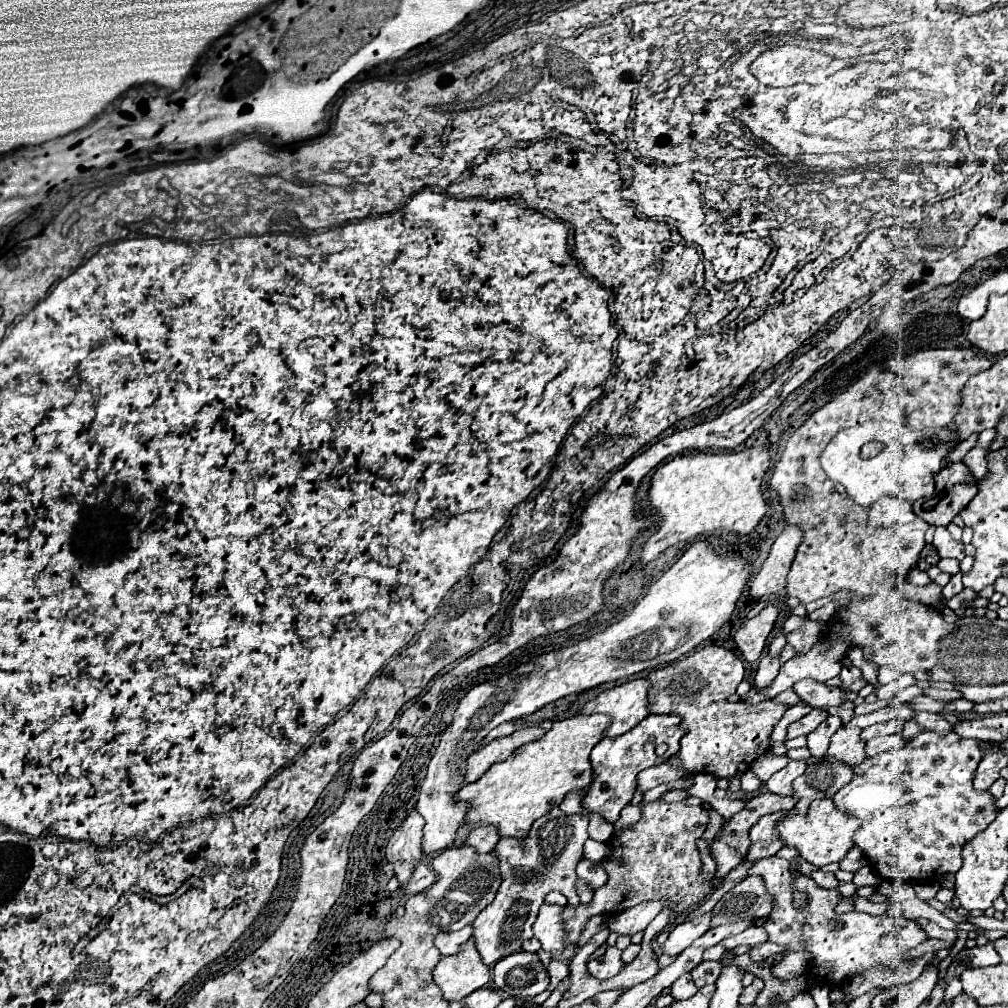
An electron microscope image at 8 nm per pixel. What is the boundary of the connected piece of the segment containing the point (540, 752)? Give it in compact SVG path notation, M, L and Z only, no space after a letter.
M604 714L572 716L558 720L538 740L514 750L514 754L494 764L478 782L464 784L456 794L456 802L466 802L466 822L482 822L482 826L496 826L502 838L524 838L534 820L558 806L572 790L582 790L590 784L590 750L602 740L610 718Z

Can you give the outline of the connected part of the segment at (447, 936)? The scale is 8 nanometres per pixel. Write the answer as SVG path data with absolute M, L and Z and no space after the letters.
M468 924L468 926L460 928L460 930L456 930L456 932L440 932L440 934L436 936L434 944L438 946L438 950L440 950L440 954L442 954L442 956L456 954L456 952L460 950L460 946L462 946L464 942L468 942L468 940L470 940L472 930L474 930L474 928Z

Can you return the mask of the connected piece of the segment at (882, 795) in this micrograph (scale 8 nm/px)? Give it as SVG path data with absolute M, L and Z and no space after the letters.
M922 734L904 748L888 750L876 756L868 756L862 764L854 766L854 778L842 790L834 794L834 804L844 814L862 818L864 824L858 826L854 834L854 844L866 854L870 864L882 878L894 878L904 882L930 882L944 874L954 874L962 866L962 848L970 838L982 832L992 818L998 816L996 800L988 790L974 790L972 778L978 762L982 760L982 742L964 740L956 734Z

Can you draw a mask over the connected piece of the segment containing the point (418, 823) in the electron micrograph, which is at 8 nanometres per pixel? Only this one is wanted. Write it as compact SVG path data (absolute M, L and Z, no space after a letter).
M412 810L388 840L386 860L394 866L394 876L402 886L412 878L414 866L422 858L422 828L424 818Z

